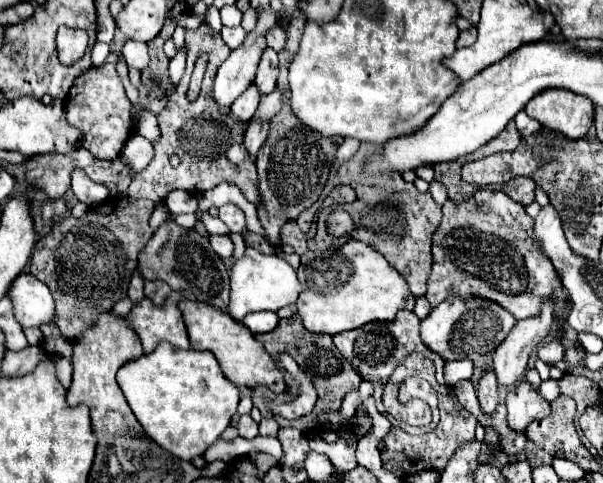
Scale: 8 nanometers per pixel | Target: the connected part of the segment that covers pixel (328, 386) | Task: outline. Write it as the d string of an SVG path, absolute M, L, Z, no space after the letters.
M298 316L280 320L278 326L270 334L264 334L260 340L266 344L266 350L270 350L274 354L288 352L298 362L298 366L306 372L306 376L316 386L316 392L318 392L318 398L320 398L318 406L316 406L318 412L322 412L322 410L324 412L336 412L340 408L340 404L342 404L342 398L348 392L356 390L360 386L360 382L362 382L358 372L336 350L334 342L332 340L322 340L322 334L306 332L302 328L302 320L298 320Z

